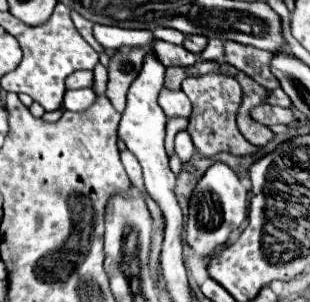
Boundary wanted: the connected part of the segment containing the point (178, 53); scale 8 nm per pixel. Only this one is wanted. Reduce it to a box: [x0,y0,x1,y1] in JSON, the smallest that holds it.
[150,41,196,67]

